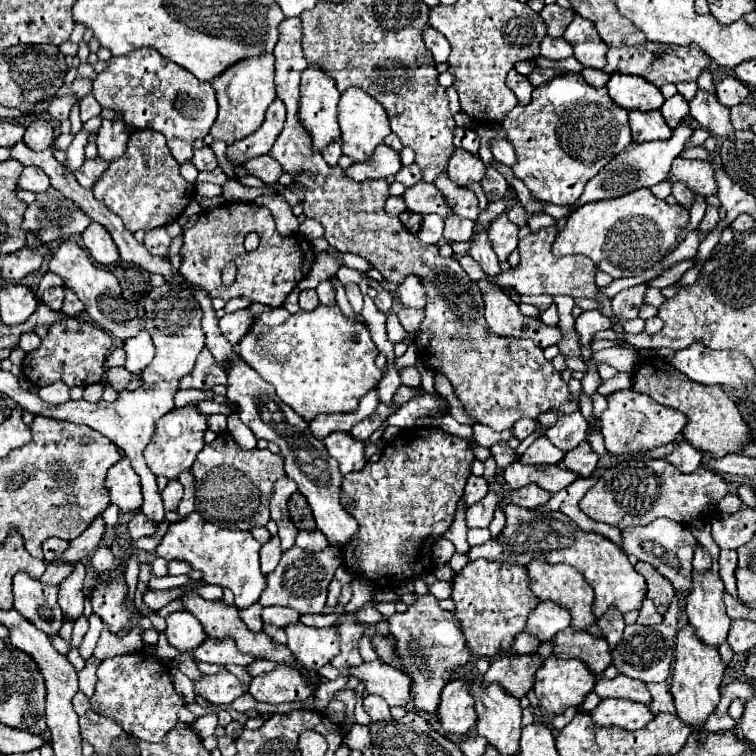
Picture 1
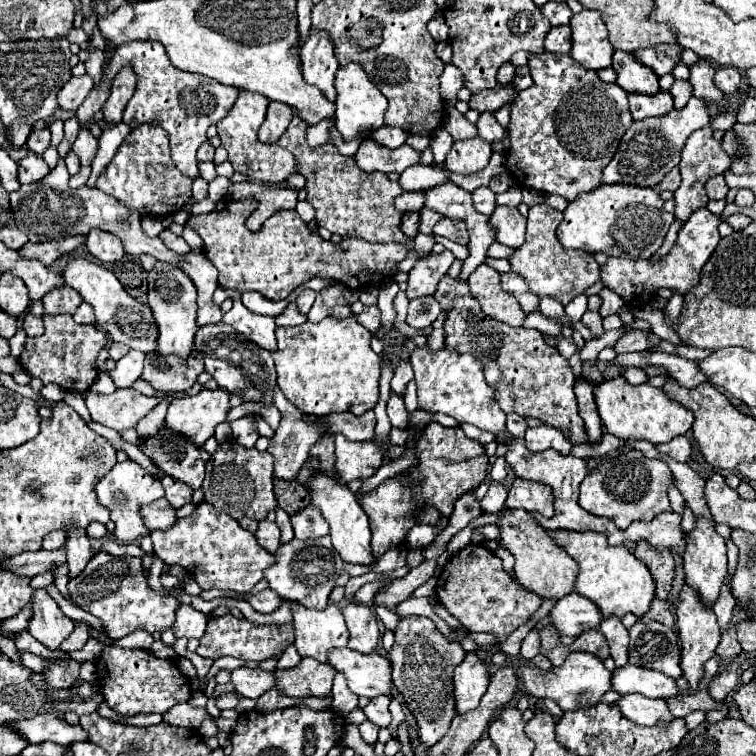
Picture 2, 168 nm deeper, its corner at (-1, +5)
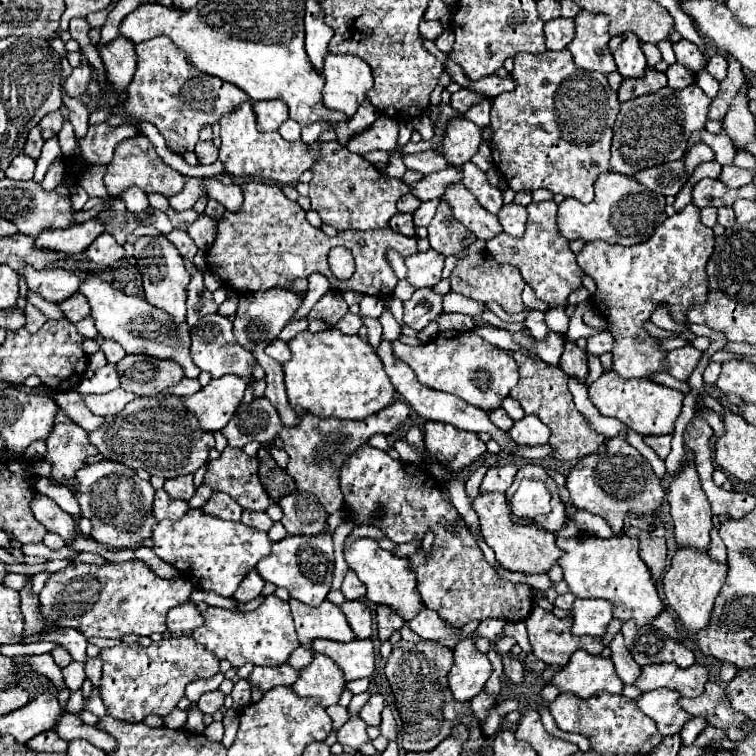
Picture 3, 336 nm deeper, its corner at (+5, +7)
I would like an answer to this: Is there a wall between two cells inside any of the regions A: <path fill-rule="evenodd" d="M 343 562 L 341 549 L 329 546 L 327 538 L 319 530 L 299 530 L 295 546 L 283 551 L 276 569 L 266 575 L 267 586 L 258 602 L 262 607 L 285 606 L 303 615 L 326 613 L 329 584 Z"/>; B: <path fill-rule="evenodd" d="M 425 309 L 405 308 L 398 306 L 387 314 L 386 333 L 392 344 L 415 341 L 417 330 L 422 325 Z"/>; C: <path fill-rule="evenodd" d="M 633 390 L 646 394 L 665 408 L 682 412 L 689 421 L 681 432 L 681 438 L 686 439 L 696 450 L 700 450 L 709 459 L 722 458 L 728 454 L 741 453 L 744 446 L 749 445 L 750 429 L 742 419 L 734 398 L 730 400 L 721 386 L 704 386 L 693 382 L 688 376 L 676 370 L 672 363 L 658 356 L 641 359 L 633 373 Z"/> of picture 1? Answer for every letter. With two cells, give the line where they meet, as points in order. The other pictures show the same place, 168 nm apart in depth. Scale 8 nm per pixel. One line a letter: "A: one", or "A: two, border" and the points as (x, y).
A: two, border (328, 545), (317, 551), (310, 551), (297, 545), (295, 546)
B: two, border (395, 310), (394, 312), (399, 323), (414, 335)
C: one

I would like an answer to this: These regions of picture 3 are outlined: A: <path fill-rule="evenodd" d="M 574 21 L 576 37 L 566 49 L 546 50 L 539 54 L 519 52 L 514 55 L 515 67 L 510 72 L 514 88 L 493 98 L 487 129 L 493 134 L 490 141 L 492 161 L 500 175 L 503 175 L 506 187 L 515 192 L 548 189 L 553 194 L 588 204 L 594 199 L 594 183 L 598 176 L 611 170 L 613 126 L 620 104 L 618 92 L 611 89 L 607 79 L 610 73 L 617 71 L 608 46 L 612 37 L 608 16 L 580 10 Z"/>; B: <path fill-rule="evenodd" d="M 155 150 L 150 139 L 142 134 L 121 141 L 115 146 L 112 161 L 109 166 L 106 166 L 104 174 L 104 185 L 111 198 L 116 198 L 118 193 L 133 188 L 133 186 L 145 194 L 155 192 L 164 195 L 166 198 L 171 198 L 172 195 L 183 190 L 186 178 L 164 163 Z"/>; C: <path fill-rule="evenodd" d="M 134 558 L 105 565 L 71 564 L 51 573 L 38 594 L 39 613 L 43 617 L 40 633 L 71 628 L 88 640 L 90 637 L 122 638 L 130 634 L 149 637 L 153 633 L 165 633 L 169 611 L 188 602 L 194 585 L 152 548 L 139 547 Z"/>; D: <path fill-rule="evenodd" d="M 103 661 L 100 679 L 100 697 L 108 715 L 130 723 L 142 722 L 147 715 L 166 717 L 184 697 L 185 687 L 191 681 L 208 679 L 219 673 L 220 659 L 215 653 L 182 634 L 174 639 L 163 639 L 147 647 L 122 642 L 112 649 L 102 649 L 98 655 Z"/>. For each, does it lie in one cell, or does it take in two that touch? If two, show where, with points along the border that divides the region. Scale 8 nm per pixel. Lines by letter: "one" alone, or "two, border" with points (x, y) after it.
A: two, border (566, 49), (570, 52), (572, 61), (577, 66), (597, 70), (606, 76)
B: one
C: two, border (134, 560), (142, 562), (164, 578), (173, 579), (181, 577)
D: one

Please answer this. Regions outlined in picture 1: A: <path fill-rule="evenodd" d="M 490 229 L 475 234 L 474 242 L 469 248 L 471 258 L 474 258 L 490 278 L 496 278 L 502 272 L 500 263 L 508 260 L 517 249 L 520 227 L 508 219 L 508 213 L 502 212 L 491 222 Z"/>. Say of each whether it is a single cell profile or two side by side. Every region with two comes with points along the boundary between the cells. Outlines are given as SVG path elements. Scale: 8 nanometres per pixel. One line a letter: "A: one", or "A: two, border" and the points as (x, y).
A: two, border (487, 232), (487, 240), (500, 262)

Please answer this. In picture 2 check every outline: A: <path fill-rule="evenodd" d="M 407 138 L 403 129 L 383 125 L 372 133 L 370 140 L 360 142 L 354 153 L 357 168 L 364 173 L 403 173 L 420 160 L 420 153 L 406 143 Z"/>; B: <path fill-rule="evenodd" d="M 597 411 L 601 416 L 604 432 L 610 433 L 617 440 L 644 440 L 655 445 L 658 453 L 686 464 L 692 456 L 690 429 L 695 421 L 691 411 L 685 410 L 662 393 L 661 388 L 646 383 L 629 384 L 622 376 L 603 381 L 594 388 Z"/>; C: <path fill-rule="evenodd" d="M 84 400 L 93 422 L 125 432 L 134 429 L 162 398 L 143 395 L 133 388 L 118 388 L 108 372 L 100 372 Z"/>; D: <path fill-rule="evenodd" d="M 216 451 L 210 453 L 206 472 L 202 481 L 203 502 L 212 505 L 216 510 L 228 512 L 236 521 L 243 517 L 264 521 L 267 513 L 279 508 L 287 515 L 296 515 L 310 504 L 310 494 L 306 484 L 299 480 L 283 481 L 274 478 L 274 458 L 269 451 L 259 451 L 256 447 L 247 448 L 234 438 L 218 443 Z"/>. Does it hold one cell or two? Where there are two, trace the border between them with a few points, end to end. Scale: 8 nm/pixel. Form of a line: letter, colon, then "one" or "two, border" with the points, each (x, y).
A: two, border (371, 138), (390, 148), (398, 147), (405, 143)
B: two, border (688, 435), (674, 436), (667, 442), (662, 442), (656, 446)
C: two, border (118, 388), (109, 393), (97, 393), (90, 390)
D: two, border (274, 478), (272, 481), (273, 492), (278, 505)

